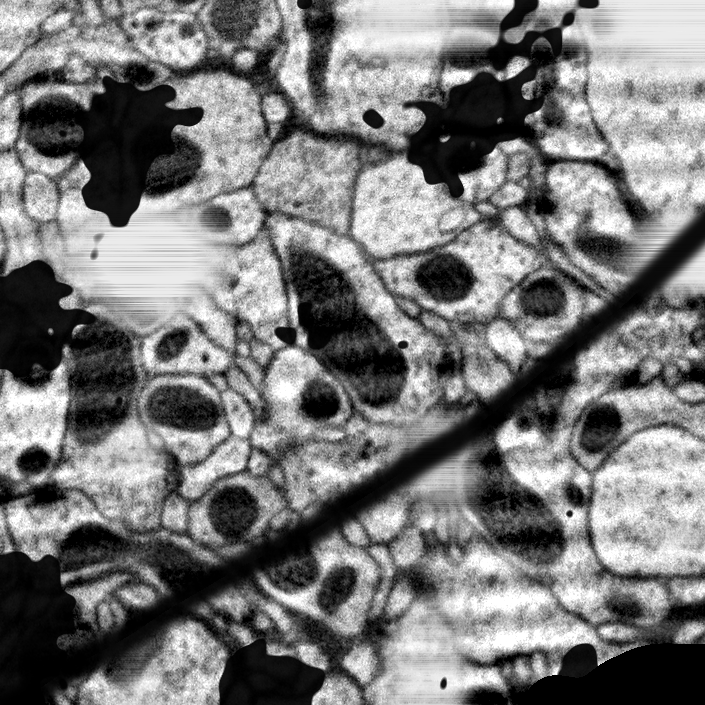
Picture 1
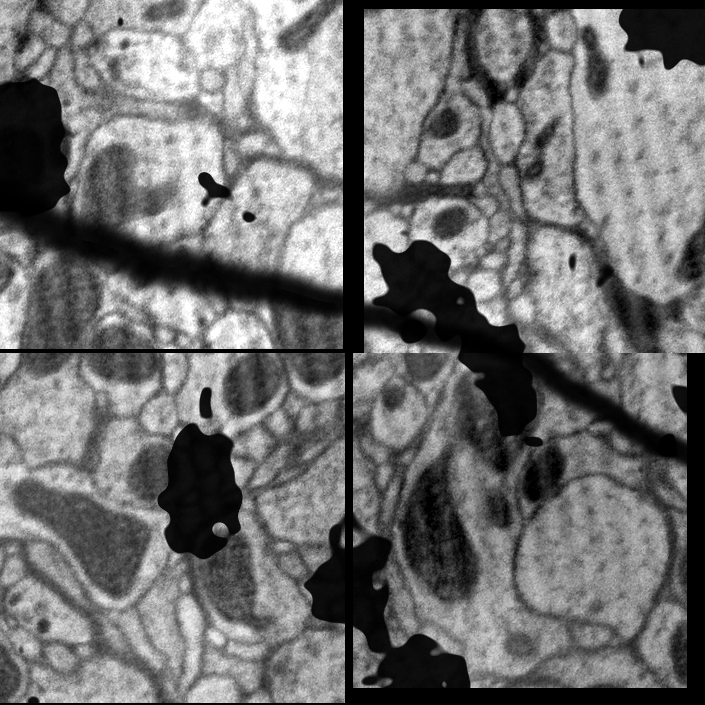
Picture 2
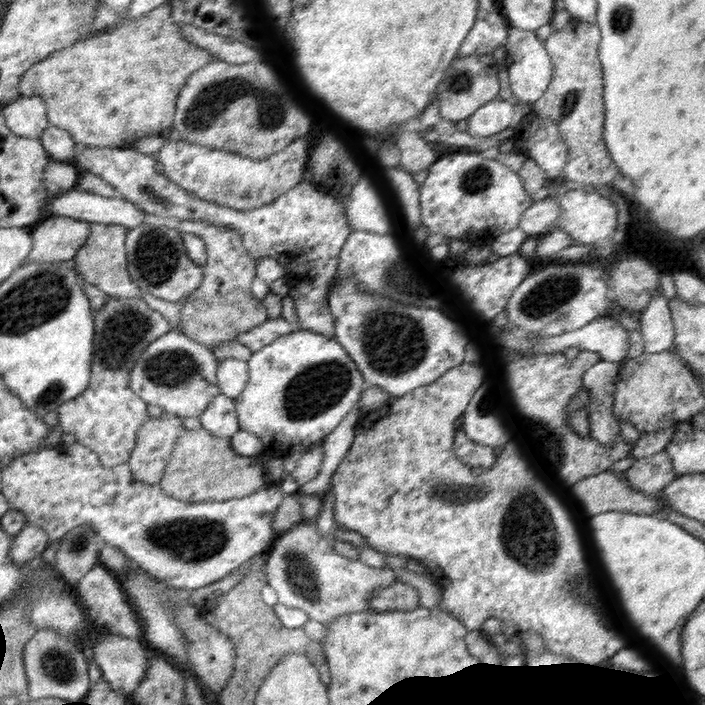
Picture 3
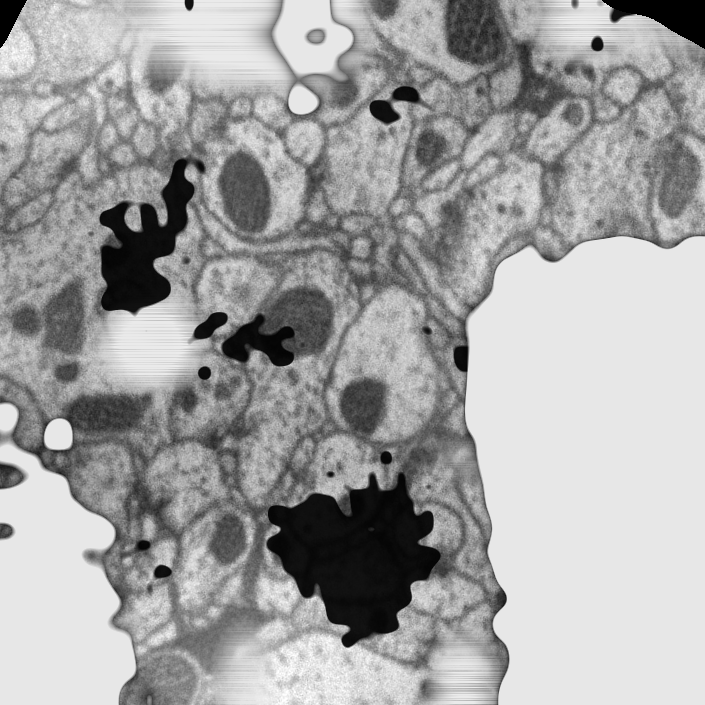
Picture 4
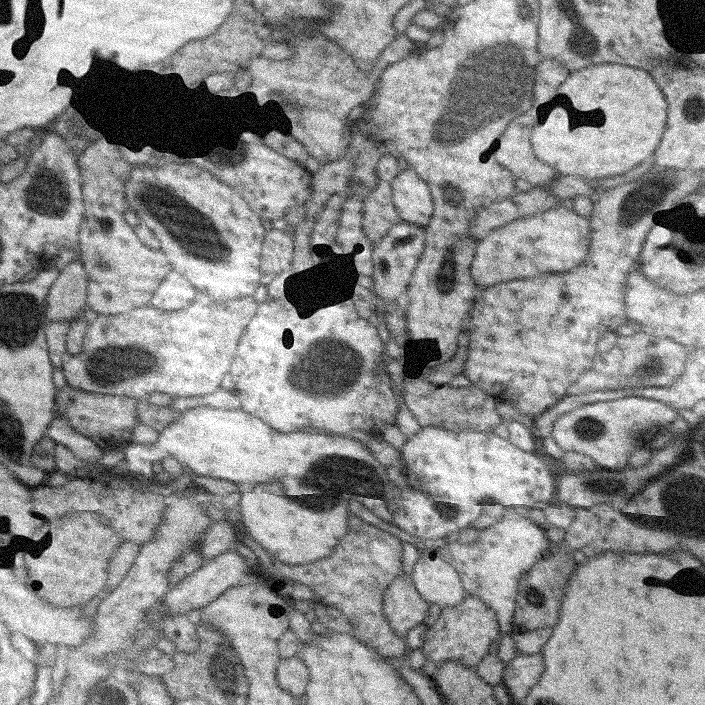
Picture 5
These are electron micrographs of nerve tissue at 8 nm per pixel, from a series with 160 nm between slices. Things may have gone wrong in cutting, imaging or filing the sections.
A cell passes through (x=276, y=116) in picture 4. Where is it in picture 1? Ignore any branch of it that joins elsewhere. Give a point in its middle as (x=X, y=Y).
(x=232, y=457)

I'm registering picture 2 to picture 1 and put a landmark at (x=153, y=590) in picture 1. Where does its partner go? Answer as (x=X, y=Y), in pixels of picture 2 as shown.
(x=60, y=546)

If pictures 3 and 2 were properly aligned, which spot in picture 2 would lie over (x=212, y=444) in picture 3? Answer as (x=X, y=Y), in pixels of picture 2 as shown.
(x=142, y=440)

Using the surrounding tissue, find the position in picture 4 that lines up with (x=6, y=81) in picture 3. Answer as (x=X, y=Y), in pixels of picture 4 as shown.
(x=668, y=95)

